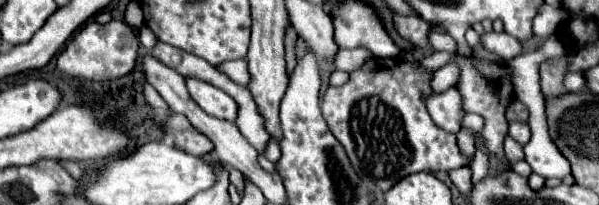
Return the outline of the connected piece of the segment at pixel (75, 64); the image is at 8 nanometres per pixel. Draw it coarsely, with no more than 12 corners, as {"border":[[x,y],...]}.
{"border":[[88,21],[58,67],[88,81],[134,69],[136,33],[124,21]]}

